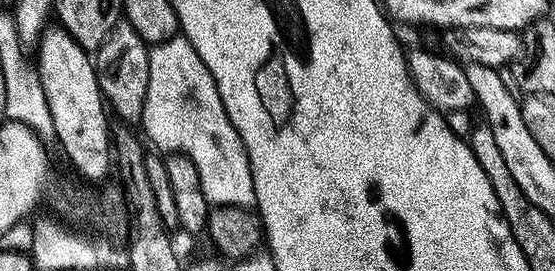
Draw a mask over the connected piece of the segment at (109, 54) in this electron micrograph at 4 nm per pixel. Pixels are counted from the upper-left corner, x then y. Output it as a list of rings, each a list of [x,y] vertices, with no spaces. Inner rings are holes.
[[[121,21],[117,28],[113,28],[113,36],[105,40],[105,44],[94,55],[95,71],[99,77],[99,87],[103,93],[103,101],[107,103],[110,113],[115,114],[123,122],[138,127],[145,116],[145,100],[149,100],[149,60],[151,59],[152,47],[148,46],[141,36],[137,36],[137,28],[127,21]]]

